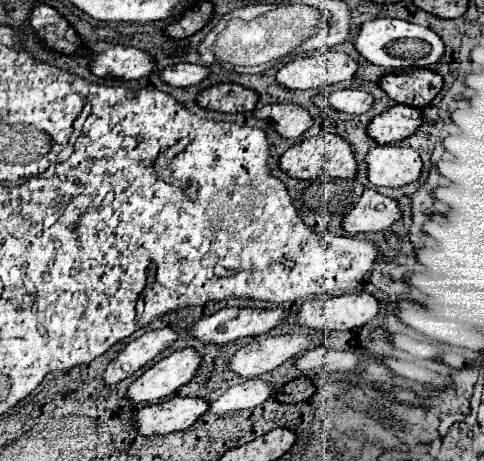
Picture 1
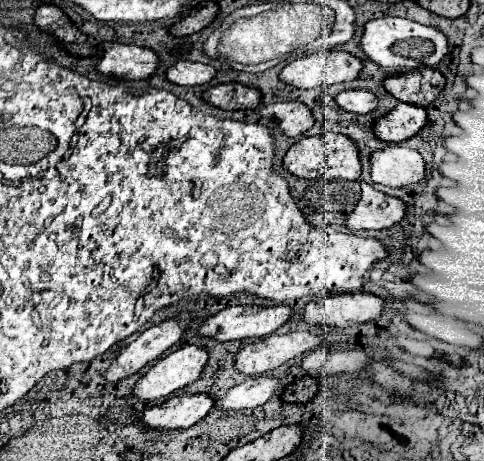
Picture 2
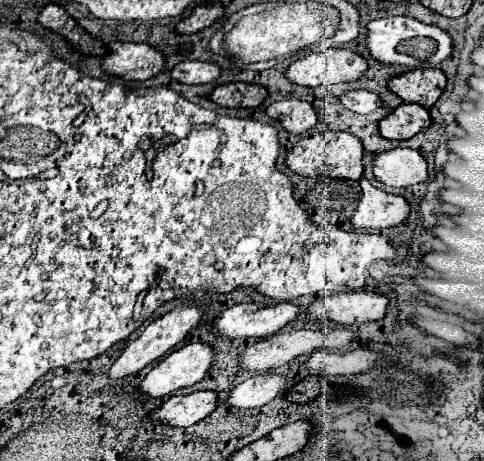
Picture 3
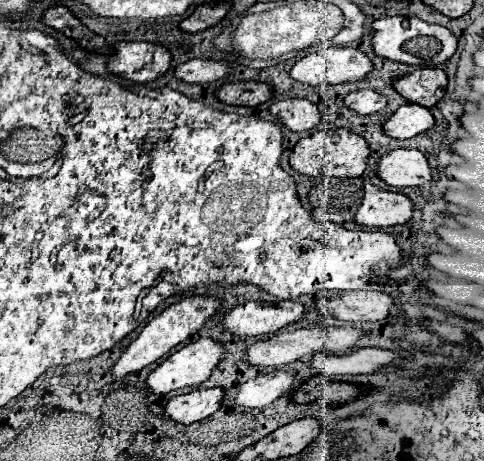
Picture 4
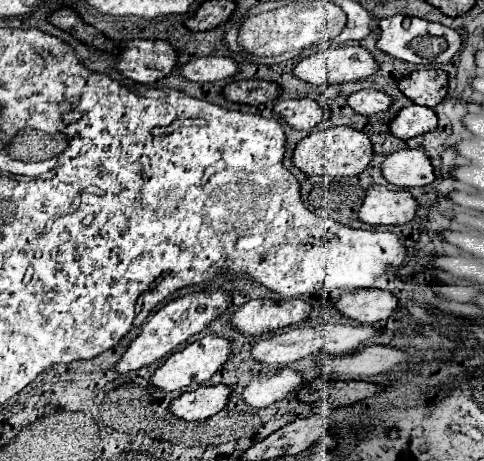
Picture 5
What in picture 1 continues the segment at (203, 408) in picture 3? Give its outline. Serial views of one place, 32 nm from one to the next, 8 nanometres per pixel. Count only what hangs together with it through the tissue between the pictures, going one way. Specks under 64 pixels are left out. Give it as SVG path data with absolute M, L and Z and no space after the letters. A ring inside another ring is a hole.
M174 396L162 404L140 408L134 414L134 422L140 434L170 434L190 428L200 416L208 412L206 398L182 398Z

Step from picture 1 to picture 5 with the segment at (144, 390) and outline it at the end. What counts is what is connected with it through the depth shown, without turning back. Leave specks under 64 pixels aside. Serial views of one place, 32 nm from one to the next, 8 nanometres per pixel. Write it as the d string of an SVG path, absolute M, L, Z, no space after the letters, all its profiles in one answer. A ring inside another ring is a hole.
M204 336L192 344L188 344L186 348L174 352L152 376L152 384L162 388L162 390L180 390L180 388L196 388L202 382L210 380L218 368L232 356L232 340L222 338L222 336Z

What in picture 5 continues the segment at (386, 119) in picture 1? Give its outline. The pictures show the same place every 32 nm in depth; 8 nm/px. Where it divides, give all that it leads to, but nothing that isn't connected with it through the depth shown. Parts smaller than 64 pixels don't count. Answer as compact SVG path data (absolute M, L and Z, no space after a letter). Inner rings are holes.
M410 104L398 112L398 116L390 122L390 132L402 140L410 140L414 136L432 132L438 128L438 116L434 110Z

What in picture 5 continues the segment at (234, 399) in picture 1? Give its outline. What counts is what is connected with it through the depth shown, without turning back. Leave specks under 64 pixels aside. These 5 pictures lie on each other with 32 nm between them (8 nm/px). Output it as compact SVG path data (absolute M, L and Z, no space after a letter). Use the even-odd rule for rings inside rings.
M286 366L274 374L260 376L256 380L252 380L246 386L246 390L242 392L242 398L248 406L264 408L264 406L270 406L270 404L282 400L284 396L288 396L290 392L294 392L302 386L304 386L302 372Z

